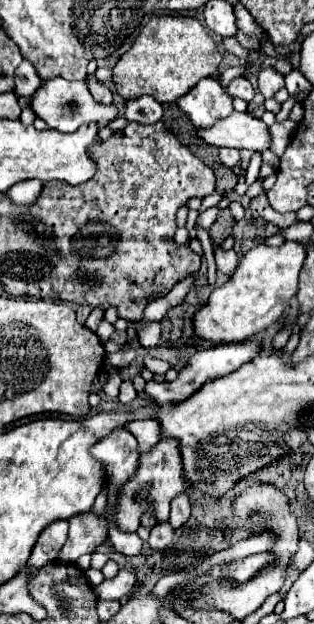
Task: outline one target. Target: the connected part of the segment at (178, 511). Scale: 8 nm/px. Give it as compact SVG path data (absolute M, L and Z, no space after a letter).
M179 494L173 498L171 502L171 516L169 516L169 524L173 528L179 528L187 522L191 514L191 504L189 504L189 496L187 494Z

